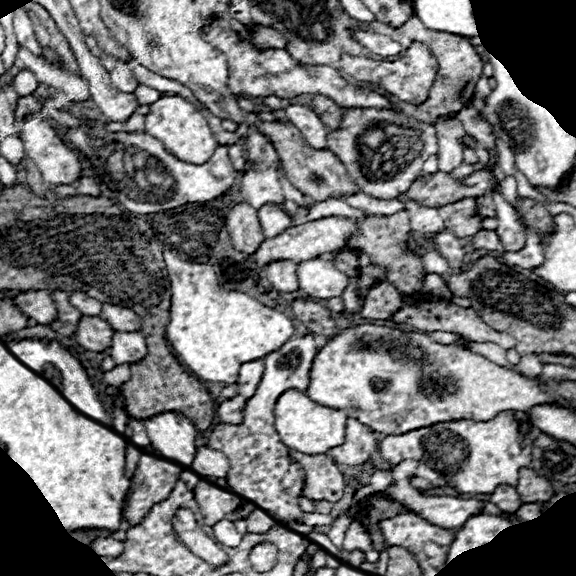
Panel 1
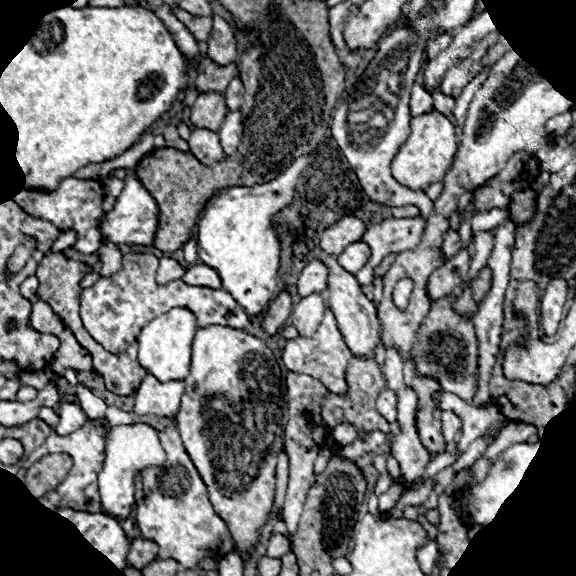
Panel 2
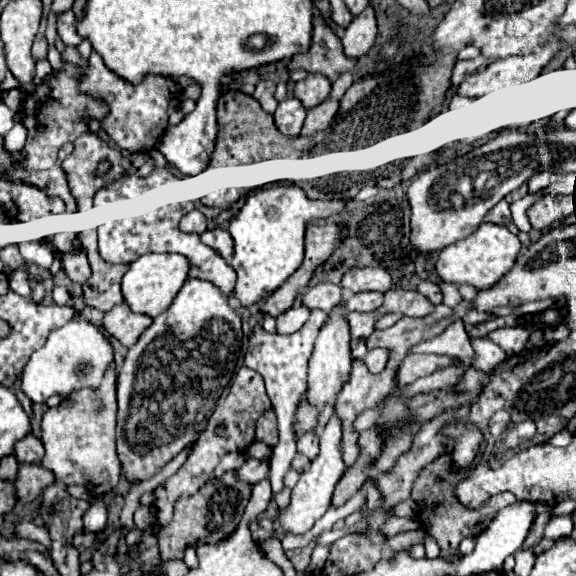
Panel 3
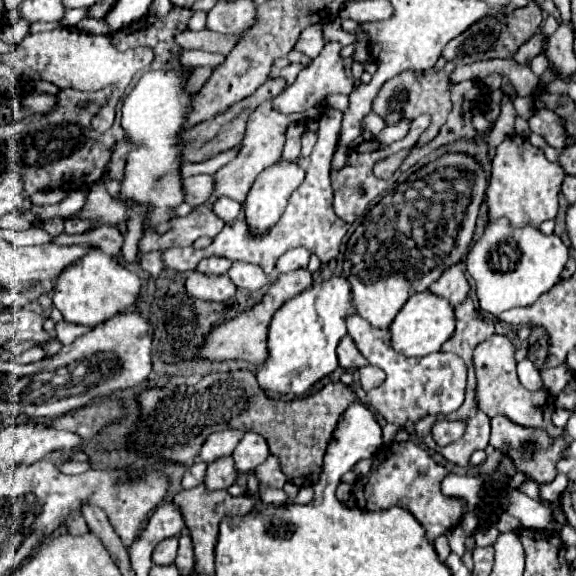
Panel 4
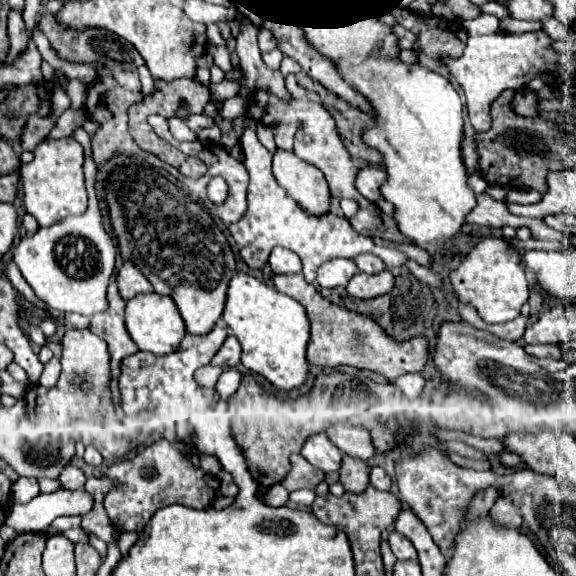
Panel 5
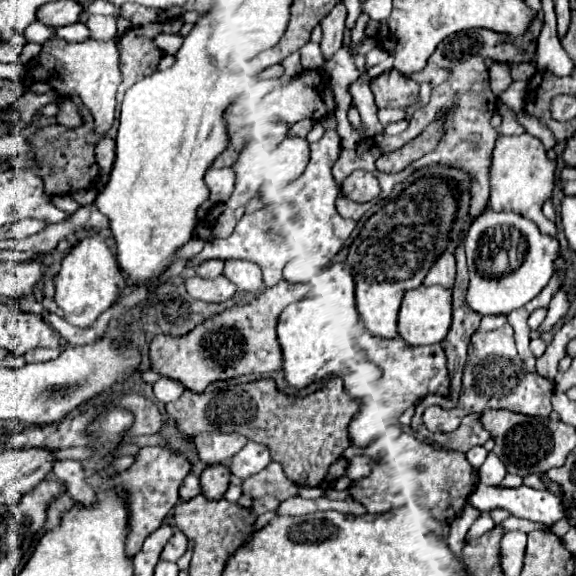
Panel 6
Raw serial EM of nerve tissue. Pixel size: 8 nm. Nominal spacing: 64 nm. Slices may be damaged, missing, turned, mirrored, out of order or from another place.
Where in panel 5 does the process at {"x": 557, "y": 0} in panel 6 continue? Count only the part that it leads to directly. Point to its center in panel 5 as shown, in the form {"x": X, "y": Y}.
{"x": 17, "y": 34}

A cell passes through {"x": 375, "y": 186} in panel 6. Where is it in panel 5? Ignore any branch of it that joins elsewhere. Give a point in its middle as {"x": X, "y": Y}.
{"x": 217, "y": 191}

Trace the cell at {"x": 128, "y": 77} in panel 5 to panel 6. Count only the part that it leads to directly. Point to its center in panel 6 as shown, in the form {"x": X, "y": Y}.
{"x": 436, "y": 76}

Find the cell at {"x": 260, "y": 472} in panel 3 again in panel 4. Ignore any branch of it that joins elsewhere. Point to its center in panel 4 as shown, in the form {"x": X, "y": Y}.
{"x": 371, "y": 124}

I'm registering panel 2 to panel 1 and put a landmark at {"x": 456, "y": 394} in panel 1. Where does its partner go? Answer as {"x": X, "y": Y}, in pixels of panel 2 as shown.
{"x": 232, "y": 479}

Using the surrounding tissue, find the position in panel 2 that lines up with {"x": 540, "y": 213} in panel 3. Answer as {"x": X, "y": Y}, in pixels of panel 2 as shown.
{"x": 453, "y": 83}

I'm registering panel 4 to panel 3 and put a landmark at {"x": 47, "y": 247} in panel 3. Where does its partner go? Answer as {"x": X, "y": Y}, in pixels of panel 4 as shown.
{"x": 517, "y": 384}

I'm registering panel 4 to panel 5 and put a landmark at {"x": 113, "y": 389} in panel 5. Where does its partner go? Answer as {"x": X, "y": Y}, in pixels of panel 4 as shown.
{"x": 467, "y": 389}

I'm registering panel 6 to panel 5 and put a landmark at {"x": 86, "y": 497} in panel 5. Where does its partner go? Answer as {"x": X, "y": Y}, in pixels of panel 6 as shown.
{"x": 482, "y": 491}

